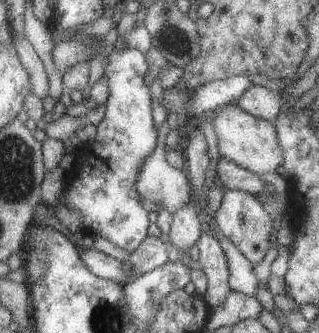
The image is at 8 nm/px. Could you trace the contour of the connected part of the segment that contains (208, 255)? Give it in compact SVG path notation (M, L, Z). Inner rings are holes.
M201 232L196 247L199 251L200 270L206 277L206 292L200 298L205 305L215 309L232 290L228 284L227 260L217 237Z

